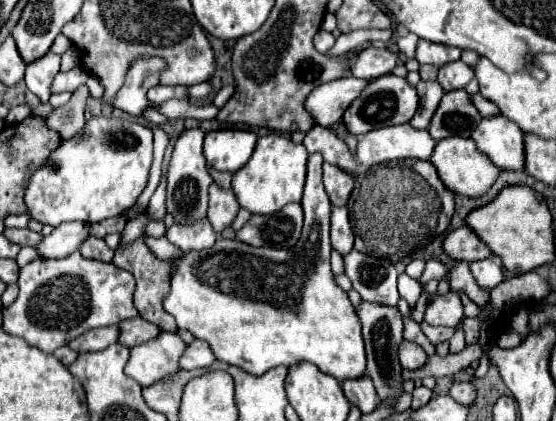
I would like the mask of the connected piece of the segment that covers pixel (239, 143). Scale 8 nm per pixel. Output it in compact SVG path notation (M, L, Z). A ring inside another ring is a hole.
M217 129L209 131L205 137L205 159L207 165L215 167L217 171L235 173L243 167L255 147L257 135L245 129Z

